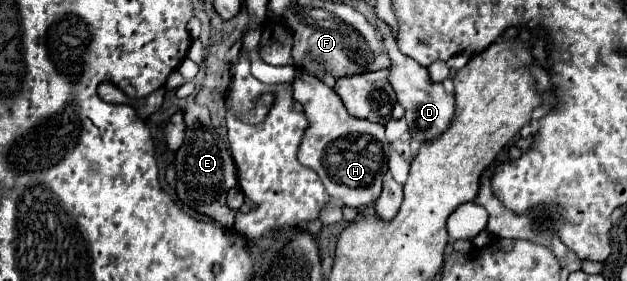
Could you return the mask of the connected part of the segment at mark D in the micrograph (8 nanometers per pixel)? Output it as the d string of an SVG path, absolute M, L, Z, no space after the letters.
M375 16L375 20L377 20L377 30L379 30L381 38L385 40L385 52L389 54L389 60L391 60L391 68L389 68L389 76L387 78L389 78L389 84L393 86L393 90L397 94L399 104L405 108L405 120L409 124L411 134L419 142L427 142L427 140L437 138L439 134L443 134L449 128L451 118L455 114L455 98L453 98L453 94L445 92L443 84L433 82L429 78L429 72L427 72L425 66L421 66L413 58L401 54L397 50L395 36L393 36L391 28L379 16Z

